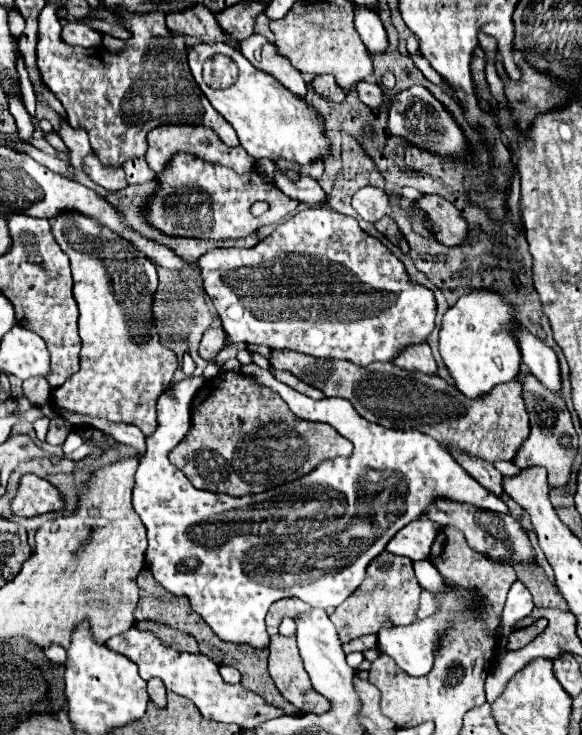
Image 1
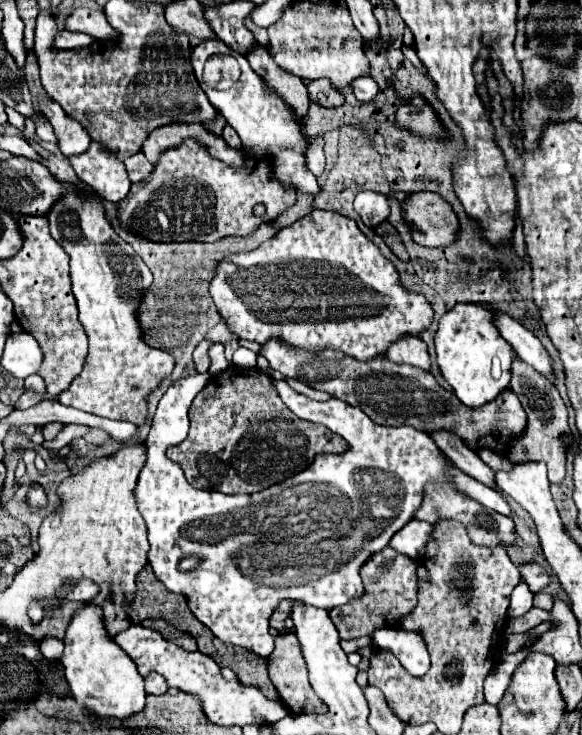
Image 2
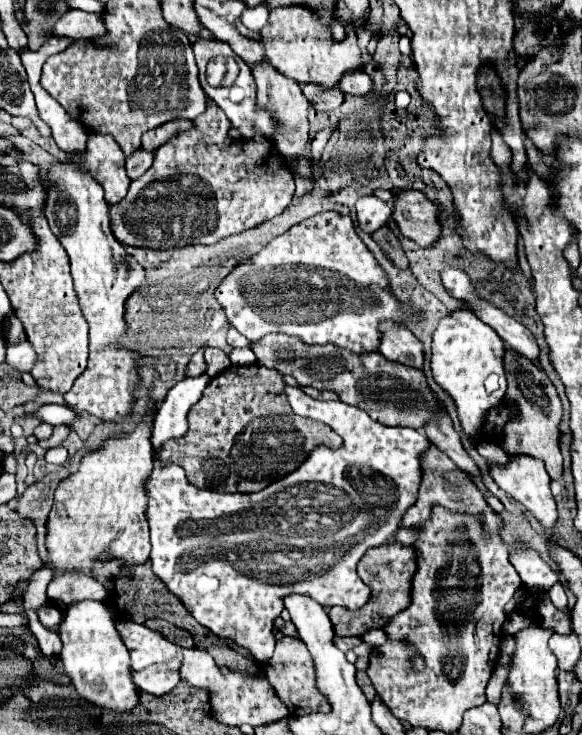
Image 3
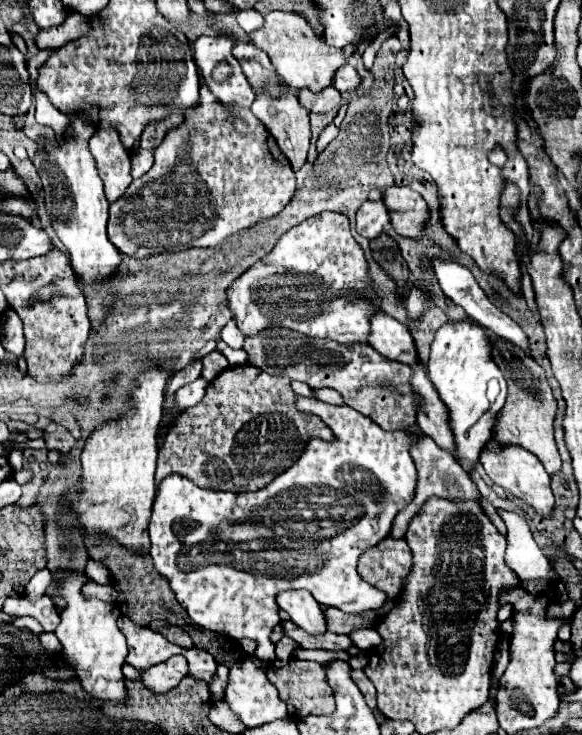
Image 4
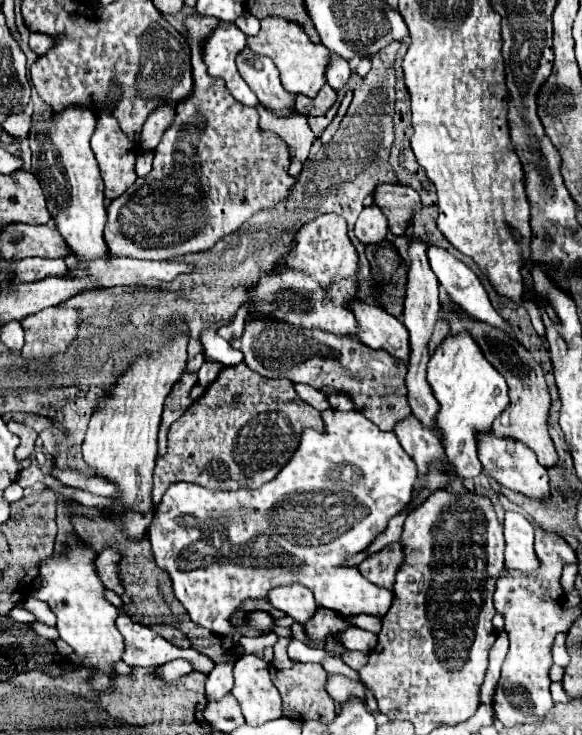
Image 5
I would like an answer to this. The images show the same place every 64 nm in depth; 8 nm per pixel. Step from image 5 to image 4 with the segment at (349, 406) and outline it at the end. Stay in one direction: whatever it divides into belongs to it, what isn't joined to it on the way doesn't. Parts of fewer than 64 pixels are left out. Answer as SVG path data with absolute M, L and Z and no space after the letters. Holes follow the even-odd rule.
M322 388L314 390L314 397L323 402L332 405L344 405L342 396L335 390L329 388Z

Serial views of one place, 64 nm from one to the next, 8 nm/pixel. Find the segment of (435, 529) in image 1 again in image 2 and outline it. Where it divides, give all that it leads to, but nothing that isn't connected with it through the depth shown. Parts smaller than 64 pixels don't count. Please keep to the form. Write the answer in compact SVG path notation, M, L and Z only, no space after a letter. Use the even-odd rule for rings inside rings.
M410 520L404 528L400 528L400 532L396 532L396 536L390 540L390 546L396 548L398 552L418 560L420 556L424 556L424 544L430 538L430 528L432 528L432 524L428 524L428 522Z

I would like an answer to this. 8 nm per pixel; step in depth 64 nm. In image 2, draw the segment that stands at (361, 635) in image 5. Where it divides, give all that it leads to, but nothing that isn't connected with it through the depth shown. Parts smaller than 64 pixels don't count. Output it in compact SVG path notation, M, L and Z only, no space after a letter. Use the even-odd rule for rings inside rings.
M380 628L370 636L370 640L374 648L388 648L392 654L396 654L402 666L414 676L422 676L430 668L430 656L422 644L424 640L416 632Z

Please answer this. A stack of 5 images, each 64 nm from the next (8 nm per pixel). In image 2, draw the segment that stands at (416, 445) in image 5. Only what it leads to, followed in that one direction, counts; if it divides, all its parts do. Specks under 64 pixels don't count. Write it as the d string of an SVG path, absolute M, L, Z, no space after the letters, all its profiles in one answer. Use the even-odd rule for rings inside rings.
M428 482L424 488L424 500L420 504L420 508L416 510L416 516L412 516L416 520L428 520L428 522L436 522L438 518L454 518L466 524L468 534L472 538L472 542L476 544L508 544L514 540L514 522L508 516L502 516L498 512L492 512L488 508L484 508L482 504L476 504L476 500L464 496L462 492L456 492L456 486L452 482L448 484L436 484L436 482Z

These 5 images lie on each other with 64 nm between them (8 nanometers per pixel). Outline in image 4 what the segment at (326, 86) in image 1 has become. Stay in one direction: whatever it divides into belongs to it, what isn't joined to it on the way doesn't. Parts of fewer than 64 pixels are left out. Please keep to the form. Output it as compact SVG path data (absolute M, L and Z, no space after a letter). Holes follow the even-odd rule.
M328 86L318 94L312 94L310 90L300 90L298 100L300 100L300 106L304 106L308 112L322 114L340 104L340 92L334 86Z

